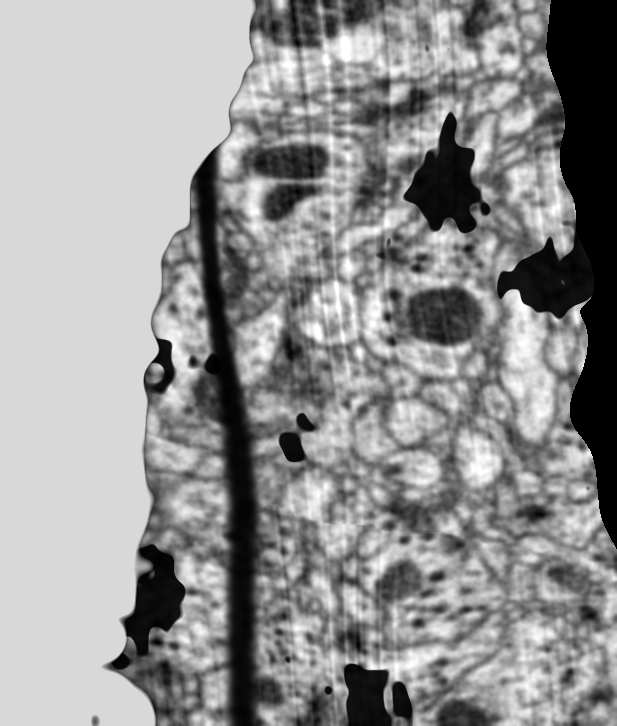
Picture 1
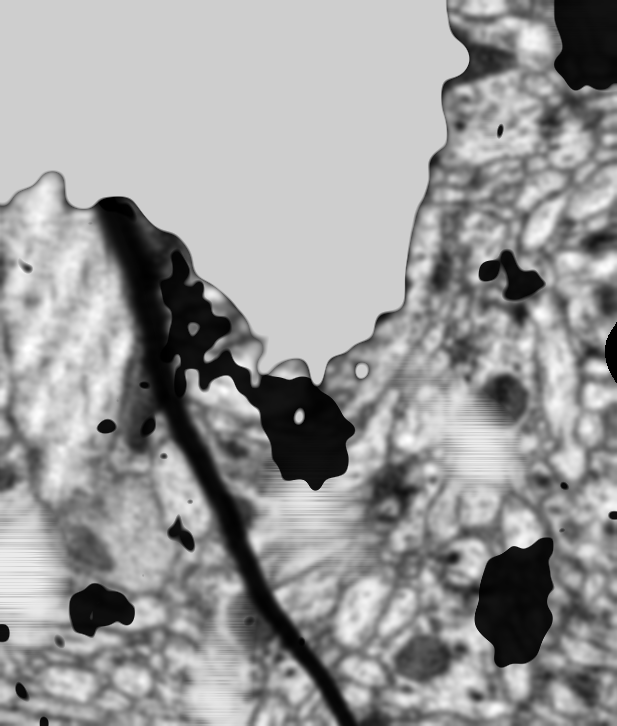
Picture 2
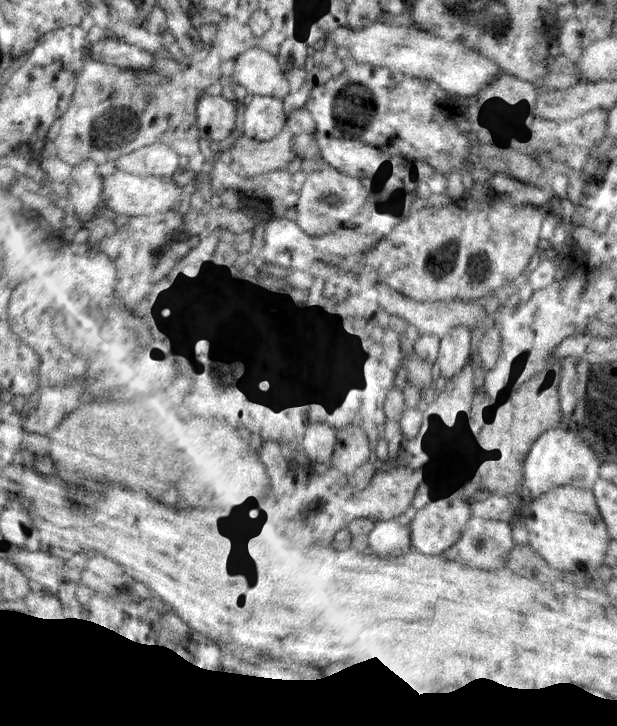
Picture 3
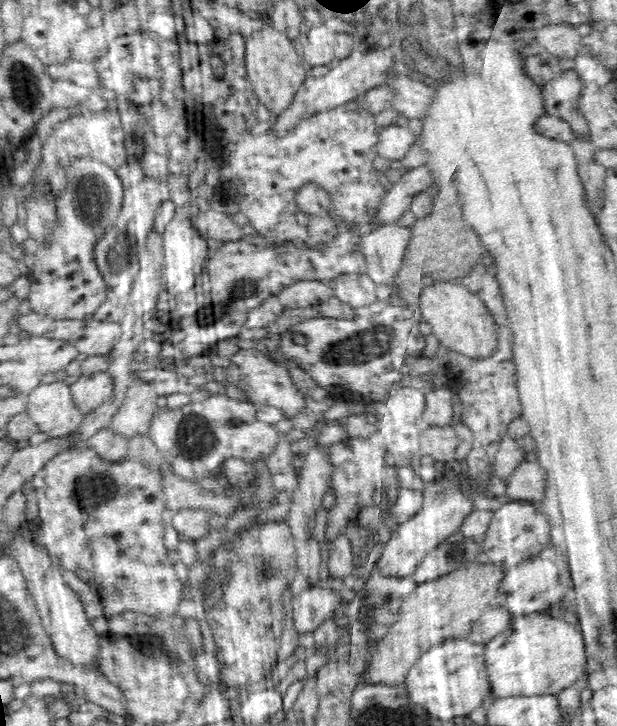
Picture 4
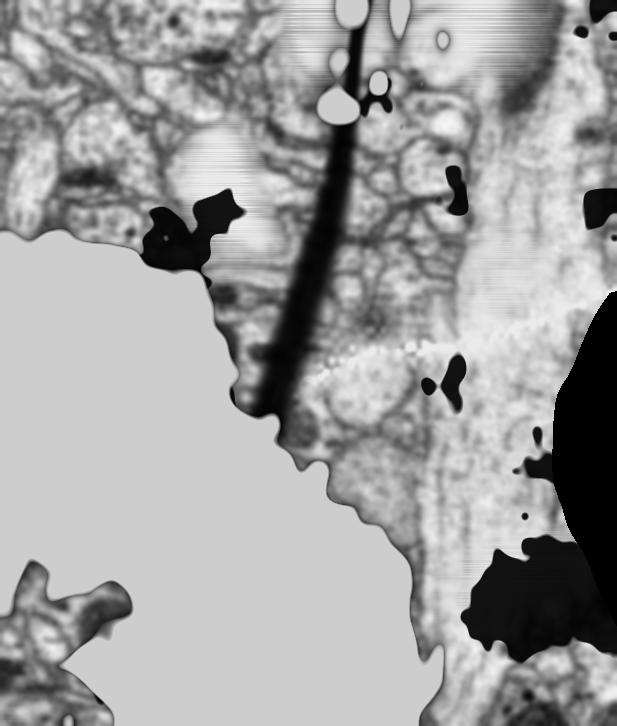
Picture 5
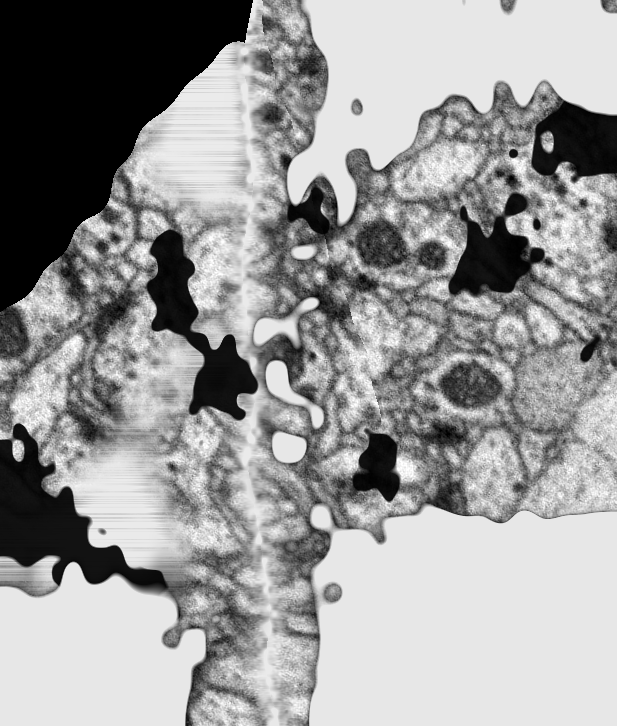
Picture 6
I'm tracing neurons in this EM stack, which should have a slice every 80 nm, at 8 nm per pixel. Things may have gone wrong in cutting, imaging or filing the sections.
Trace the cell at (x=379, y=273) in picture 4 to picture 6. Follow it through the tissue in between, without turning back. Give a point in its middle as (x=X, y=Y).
(x=548, y=331)

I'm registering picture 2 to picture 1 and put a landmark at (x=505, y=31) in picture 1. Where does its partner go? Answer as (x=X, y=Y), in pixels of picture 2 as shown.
(x=589, y=126)

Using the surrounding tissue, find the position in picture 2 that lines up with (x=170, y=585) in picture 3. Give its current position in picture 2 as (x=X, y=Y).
(x=34, y=443)

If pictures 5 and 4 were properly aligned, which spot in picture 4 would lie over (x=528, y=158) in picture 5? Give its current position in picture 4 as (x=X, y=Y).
(x=610, y=530)

